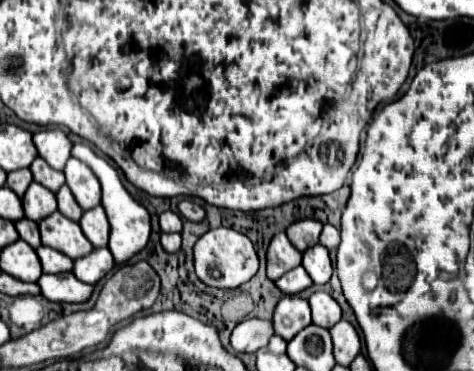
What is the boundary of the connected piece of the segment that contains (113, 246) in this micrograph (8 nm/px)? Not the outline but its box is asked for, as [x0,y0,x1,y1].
[72,142,150,264]

